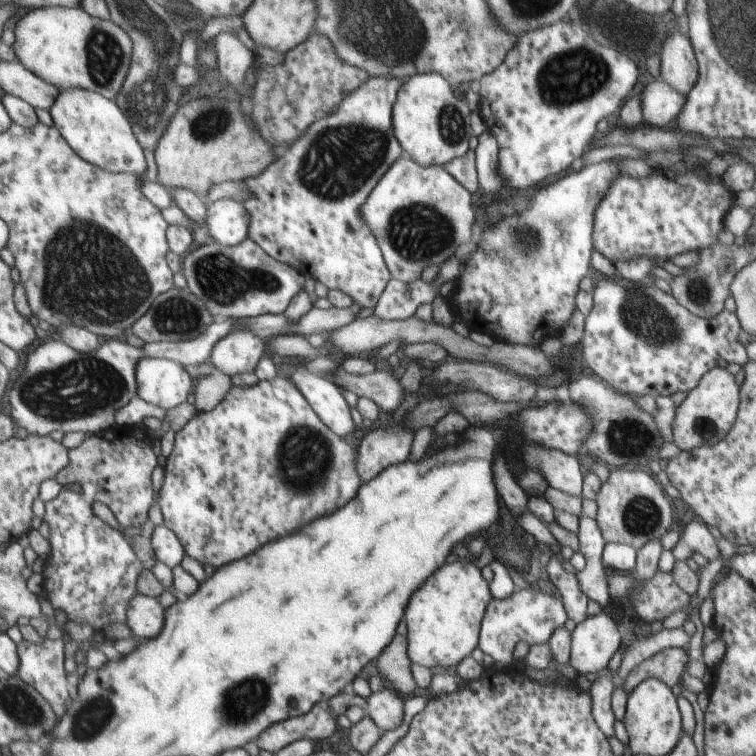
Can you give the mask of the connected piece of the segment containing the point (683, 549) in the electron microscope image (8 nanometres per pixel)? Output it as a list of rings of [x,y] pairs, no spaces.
[[[690,522],[683,525],[678,544],[671,550],[676,561],[686,561],[698,552],[706,562],[718,560],[721,557],[717,541],[704,522]]]

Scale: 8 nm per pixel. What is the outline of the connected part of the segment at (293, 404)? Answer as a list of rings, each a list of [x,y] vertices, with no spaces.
[[[276,376],[270,380],[260,380],[258,384],[248,388],[238,388],[232,386],[230,391],[221,402],[218,402],[213,410],[207,412],[198,412],[192,420],[182,430],[176,433],[176,441],[172,454],[166,459],[164,469],[164,484],[159,491],[159,504],[164,517],[164,525],[170,528],[178,540],[182,542],[186,555],[198,560],[203,566],[212,566],[212,568],[221,568],[234,562],[238,558],[244,558],[258,550],[262,544],[282,538],[302,524],[308,524],[314,520],[314,516],[320,514],[332,514],[338,510],[338,506],[344,506],[350,502],[361,488],[361,479],[356,469],[356,452],[354,448],[346,442],[343,437],[337,436],[327,428],[327,425],[318,418],[316,412],[309,406],[308,400],[300,394],[298,386],[294,386],[292,378],[283,378]]]

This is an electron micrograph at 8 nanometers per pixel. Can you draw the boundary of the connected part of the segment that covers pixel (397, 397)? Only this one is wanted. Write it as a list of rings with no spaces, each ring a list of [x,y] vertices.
[[[344,367],[332,372],[330,381],[340,389],[345,389],[376,402],[384,417],[390,415],[402,405],[404,388],[399,382],[399,374],[390,371],[375,371],[364,376],[349,374]]]

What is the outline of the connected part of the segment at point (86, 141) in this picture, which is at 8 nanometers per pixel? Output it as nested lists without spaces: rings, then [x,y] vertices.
[[[62,90],[49,112],[54,120],[53,126],[86,162],[114,174],[144,175],[142,172],[148,166],[146,156],[132,132],[130,122],[114,101],[90,90]]]

